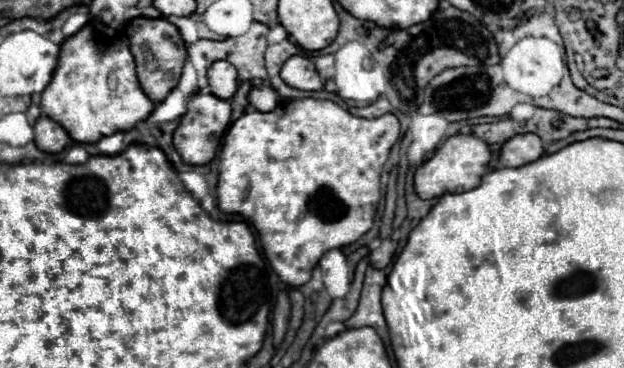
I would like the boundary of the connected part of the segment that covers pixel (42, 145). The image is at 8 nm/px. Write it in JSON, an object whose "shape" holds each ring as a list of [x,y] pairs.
{"shape":[[[41,116],[37,124],[33,126],[33,130],[35,130],[35,144],[43,152],[59,154],[71,144],[69,134],[57,122],[49,120],[47,116]]]}

